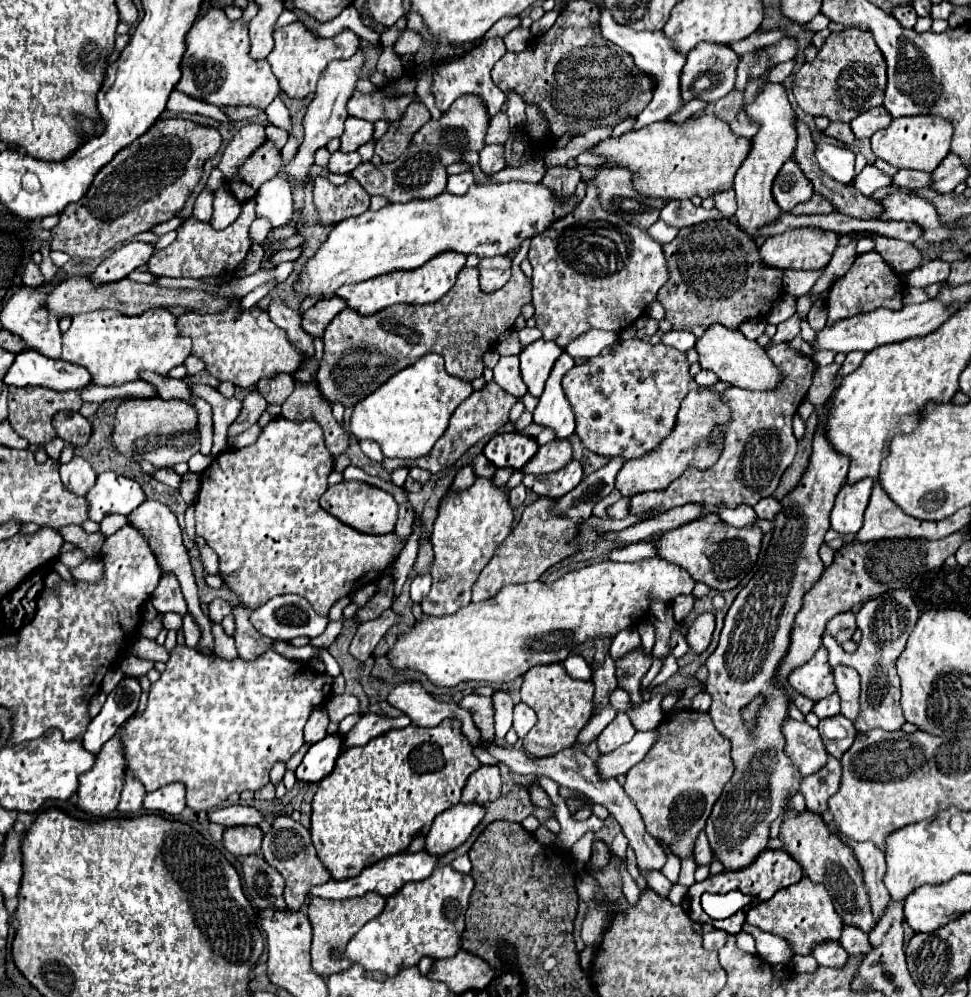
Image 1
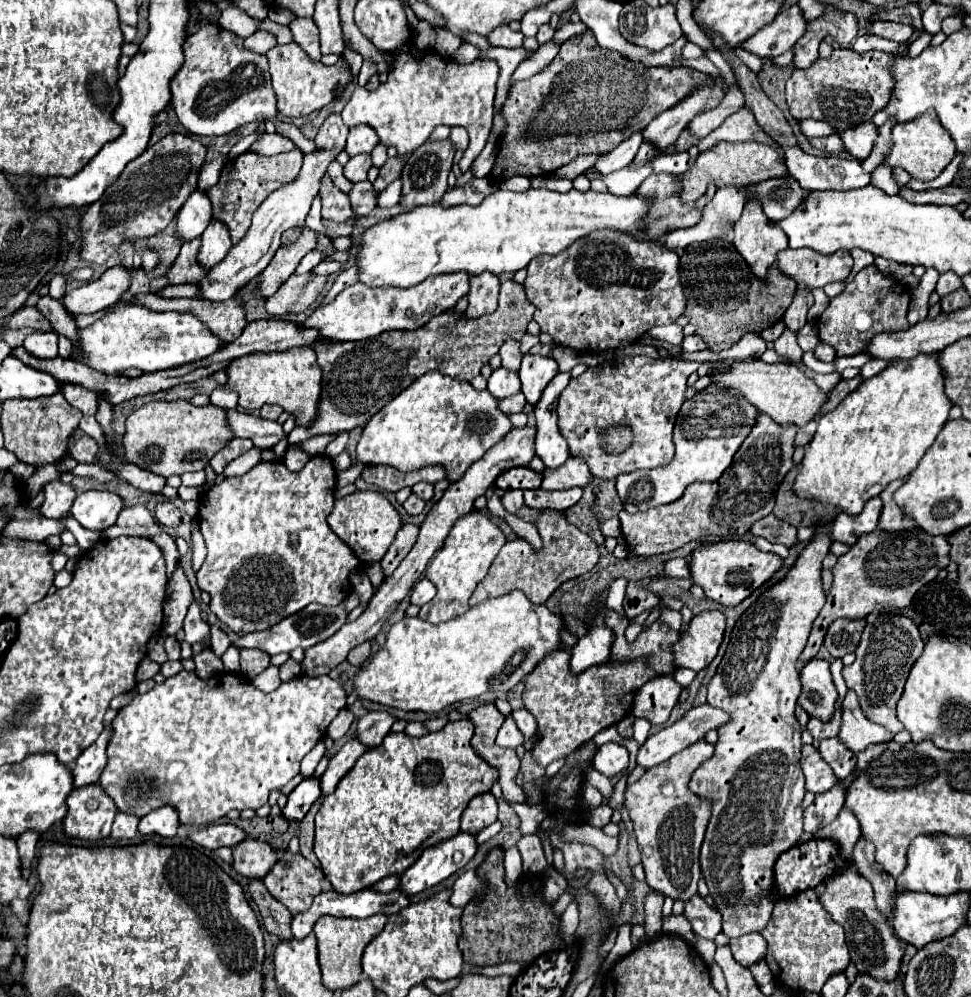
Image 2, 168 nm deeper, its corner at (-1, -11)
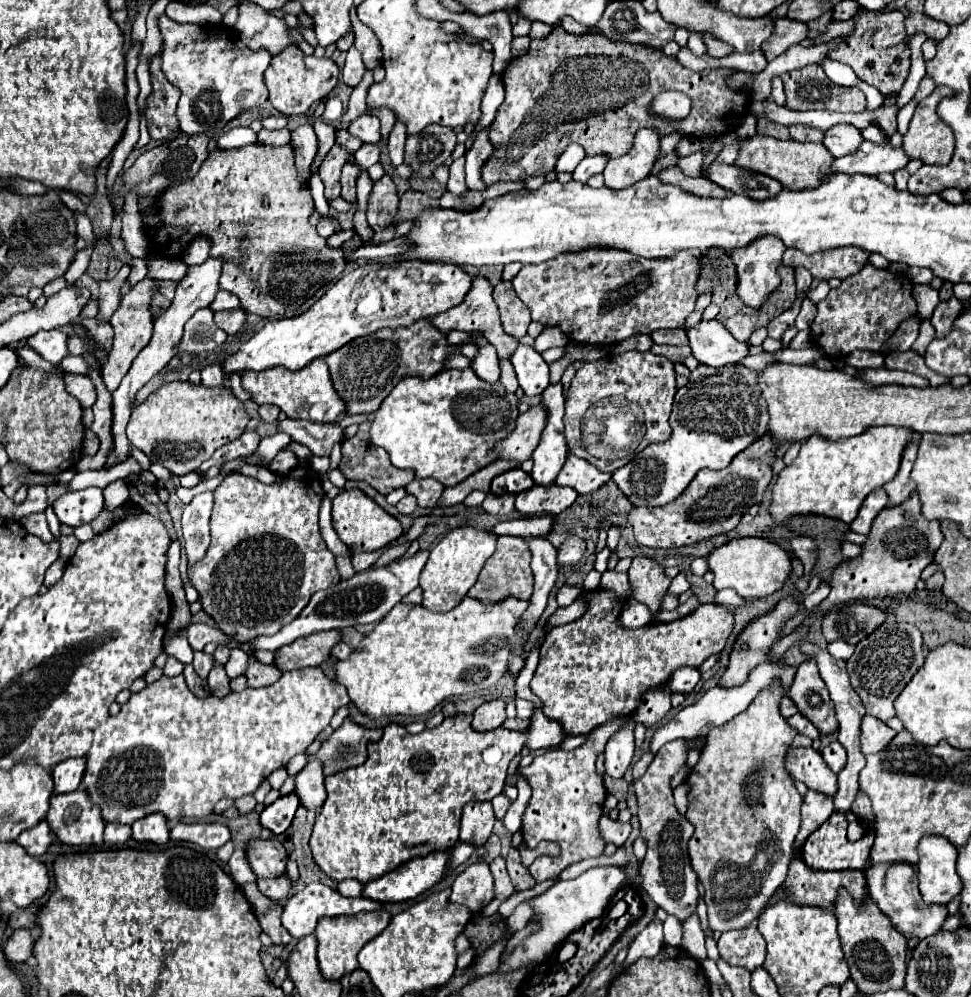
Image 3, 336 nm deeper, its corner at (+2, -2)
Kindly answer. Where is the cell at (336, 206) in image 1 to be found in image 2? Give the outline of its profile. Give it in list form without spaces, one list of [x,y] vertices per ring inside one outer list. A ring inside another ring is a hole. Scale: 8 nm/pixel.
[[[325,175],[321,179],[319,193],[321,193],[321,201],[323,201],[323,219],[331,219],[335,223],[343,223],[349,217],[353,217],[353,209],[351,209],[349,197],[333,185],[329,175]]]

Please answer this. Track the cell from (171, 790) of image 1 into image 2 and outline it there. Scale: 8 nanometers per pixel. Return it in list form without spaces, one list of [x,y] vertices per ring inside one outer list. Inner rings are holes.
[[[161,807],[159,811],[151,811],[139,821],[139,833],[141,835],[161,835],[161,837],[175,837],[179,827],[177,813],[173,807]]]

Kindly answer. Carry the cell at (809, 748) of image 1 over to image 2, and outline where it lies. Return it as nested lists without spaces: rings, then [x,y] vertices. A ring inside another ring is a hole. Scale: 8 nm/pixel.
[[[803,745],[801,767],[805,773],[805,787],[811,793],[825,793],[837,783],[831,767],[821,759],[819,751],[813,745]]]

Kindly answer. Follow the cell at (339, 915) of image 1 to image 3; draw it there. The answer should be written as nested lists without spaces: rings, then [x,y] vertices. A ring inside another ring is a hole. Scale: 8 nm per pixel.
[[[380,908],[374,912],[364,912],[364,914],[352,914],[352,916],[338,916],[338,918],[320,918],[316,926],[316,938],[318,938],[318,966],[320,972],[326,980],[340,980],[344,974],[352,972],[358,968],[358,952],[362,946],[378,936],[390,922],[390,914]]]

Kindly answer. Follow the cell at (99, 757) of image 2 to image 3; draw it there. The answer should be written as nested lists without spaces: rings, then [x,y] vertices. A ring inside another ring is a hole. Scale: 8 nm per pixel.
[[[86,756],[82,758],[68,758],[66,762],[60,762],[52,768],[54,778],[54,794],[56,792],[70,792],[80,788],[82,776],[86,770]]]

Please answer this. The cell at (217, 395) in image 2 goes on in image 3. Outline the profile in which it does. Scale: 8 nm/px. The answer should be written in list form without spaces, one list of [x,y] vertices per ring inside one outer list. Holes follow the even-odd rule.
[[[214,364],[202,370],[202,384],[206,388],[224,388],[226,384],[226,374],[222,372],[222,366]]]

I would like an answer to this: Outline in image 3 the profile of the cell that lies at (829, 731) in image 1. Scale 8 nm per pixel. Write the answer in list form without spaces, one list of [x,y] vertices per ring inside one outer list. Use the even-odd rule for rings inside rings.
[[[830,742],[822,750],[822,758],[830,766],[830,770],[836,772],[836,774],[846,766],[846,750],[844,750],[844,746],[840,742]]]

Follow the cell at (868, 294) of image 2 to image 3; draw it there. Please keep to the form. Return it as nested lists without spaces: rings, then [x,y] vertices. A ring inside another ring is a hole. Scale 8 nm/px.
[[[864,264],[864,268],[842,284],[828,292],[828,296],[818,302],[818,314],[810,326],[814,342],[830,358],[844,358],[852,350],[880,350],[880,344],[892,336],[898,324],[916,314],[916,302],[912,298],[912,280],[904,274],[894,274],[890,270],[874,268]]]

